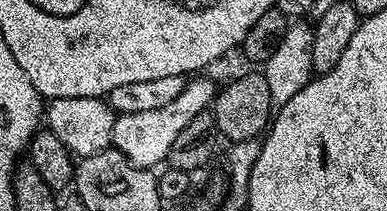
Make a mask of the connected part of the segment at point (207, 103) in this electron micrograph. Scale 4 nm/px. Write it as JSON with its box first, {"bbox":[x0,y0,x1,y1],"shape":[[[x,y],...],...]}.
{"bbox":[112,74,218,169],"shape":[[[200,74],[189,79],[182,94],[158,110],[145,110],[139,114],[119,114],[112,131],[112,147],[117,148],[131,164],[139,168],[155,169],[155,164],[163,165],[170,154],[170,146],[178,138],[178,133],[196,117],[209,111],[216,99],[218,84],[207,80],[207,75]]]}

